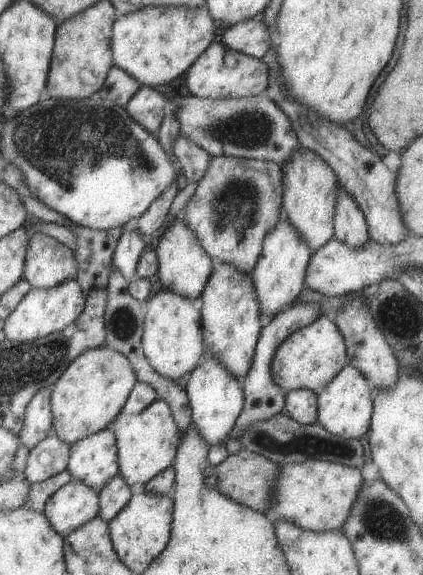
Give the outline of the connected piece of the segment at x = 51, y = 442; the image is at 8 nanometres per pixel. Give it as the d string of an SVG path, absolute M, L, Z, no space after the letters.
M50 433L29 450L22 476L31 484L57 475L66 469L69 451L68 443Z

